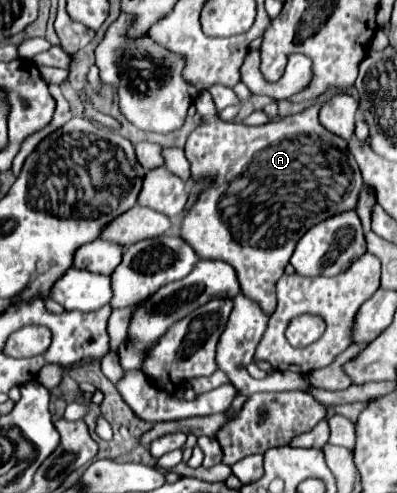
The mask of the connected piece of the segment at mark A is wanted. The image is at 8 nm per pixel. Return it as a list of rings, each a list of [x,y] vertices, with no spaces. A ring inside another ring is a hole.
[[[207,91],[195,99],[197,113],[203,115],[203,123],[189,135],[185,145],[185,155],[191,163],[191,179],[213,177],[213,187],[201,195],[197,207],[183,215],[181,237],[203,257],[221,259],[237,271],[241,291],[251,299],[257,299],[261,307],[271,315],[275,299],[275,283],[283,275],[297,241],[317,223],[357,209],[357,197],[361,193],[363,181],[361,171],[345,141],[319,123],[321,103],[307,107],[297,115],[289,115],[267,125],[247,127],[225,123],[217,117],[215,103]]]

